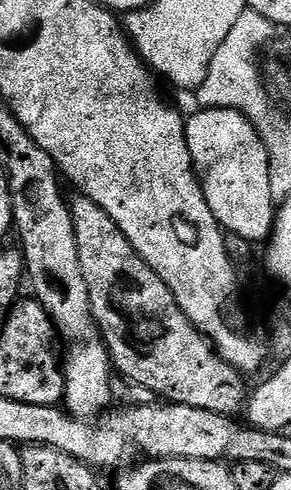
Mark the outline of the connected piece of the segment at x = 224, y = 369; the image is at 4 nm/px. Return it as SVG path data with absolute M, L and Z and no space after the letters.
M82 198L72 199L69 204L71 217L74 220L74 236L77 242L77 258L81 264L81 274L85 278L85 286L89 286L89 306L93 310L93 318L107 343L107 351L111 353L111 363L132 384L145 386L145 390L154 392L156 397L164 401L193 406L197 410L209 410L213 414L238 417L244 411L249 395L249 387L244 373L239 372L229 362L220 358L214 344L208 340L204 332L193 326L189 318L177 306L177 298L157 278L157 274L133 250L128 239L119 231L105 210L96 203Z

